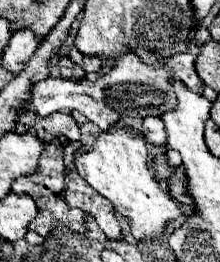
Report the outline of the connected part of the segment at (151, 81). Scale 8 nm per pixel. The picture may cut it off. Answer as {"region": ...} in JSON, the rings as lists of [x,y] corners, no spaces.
{"region":[[[126,53],[116,59],[116,67],[100,77],[86,77],[82,81],[74,79],[44,79],[32,87],[32,95],[28,99],[28,111],[34,111],[42,117],[48,117],[54,111],[72,113],[78,111],[86,115],[92,123],[96,123],[102,131],[110,129],[110,125],[116,125],[118,121],[132,117],[132,119],[144,119],[144,117],[162,117],[166,109],[174,109],[174,89],[170,89],[170,81],[182,81],[190,91],[202,95],[204,83],[194,71],[194,57],[190,53],[180,53],[176,57],[158,61],[154,65],[144,65],[134,53]]]}

